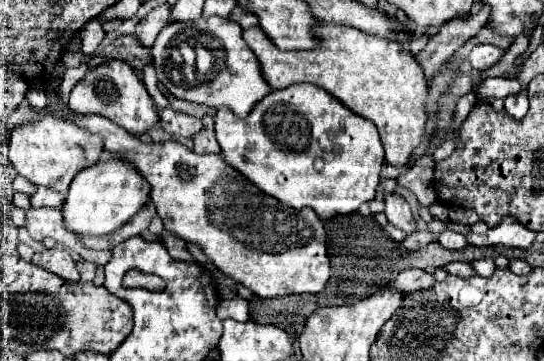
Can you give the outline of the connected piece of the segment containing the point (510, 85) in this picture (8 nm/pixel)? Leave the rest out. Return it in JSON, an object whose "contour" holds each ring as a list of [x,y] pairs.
{"contour":[[[491,77],[485,79],[485,83],[477,89],[477,95],[481,101],[491,103],[493,99],[505,99],[511,93],[523,91],[523,85],[517,79],[507,79],[507,77]]]}

